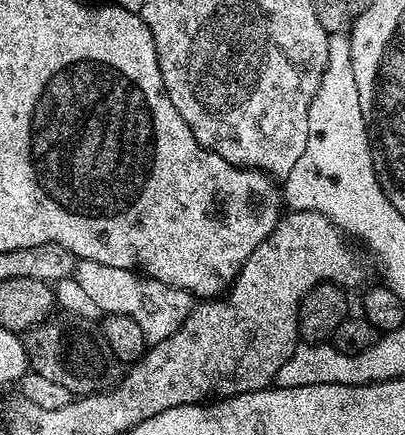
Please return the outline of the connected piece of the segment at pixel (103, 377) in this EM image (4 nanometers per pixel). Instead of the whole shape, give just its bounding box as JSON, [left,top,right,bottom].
[23,313,125,397]

